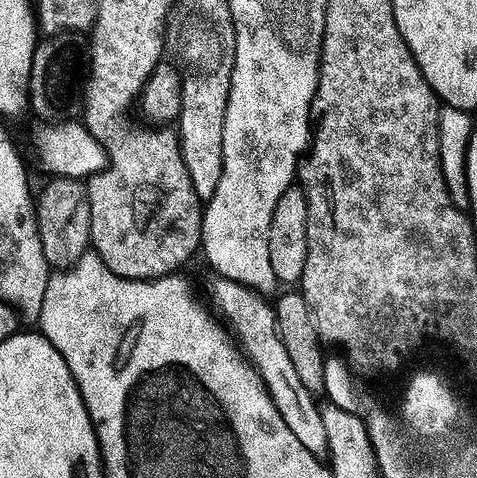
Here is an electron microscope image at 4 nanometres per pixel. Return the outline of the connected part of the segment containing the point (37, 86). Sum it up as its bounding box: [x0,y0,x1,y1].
[28,32,86,122]

